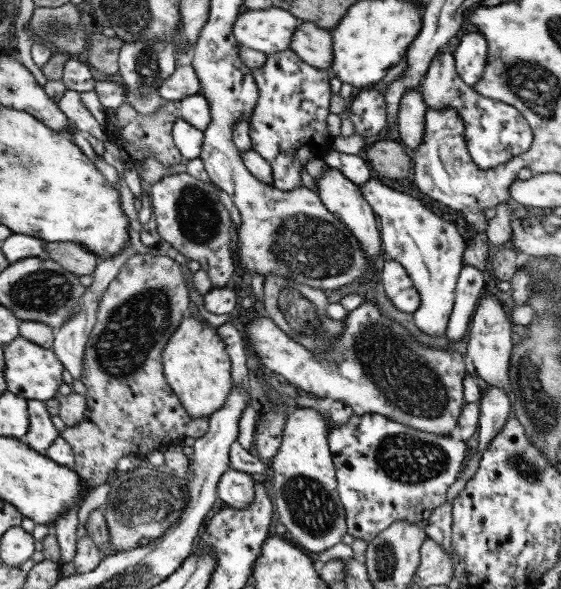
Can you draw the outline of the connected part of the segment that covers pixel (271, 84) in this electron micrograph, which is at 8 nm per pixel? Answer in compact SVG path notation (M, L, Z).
M289 49L266 55L263 65L250 73L257 87L255 108L247 121L250 149L270 166L271 186L291 191L301 186L299 177L307 161L324 159L332 151L332 136L325 126L332 96L329 75L304 63Z

